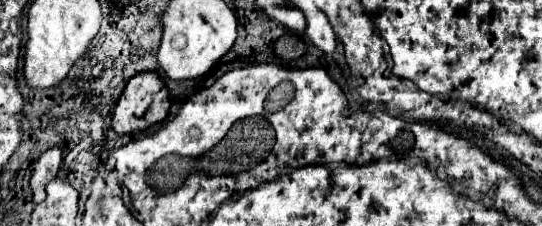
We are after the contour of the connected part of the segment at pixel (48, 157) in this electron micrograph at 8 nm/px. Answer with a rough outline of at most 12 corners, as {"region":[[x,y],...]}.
{"region":[[60,148],[46,150],[30,178],[34,202],[46,198],[44,186],[62,164]]}

